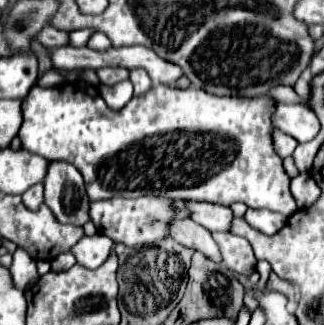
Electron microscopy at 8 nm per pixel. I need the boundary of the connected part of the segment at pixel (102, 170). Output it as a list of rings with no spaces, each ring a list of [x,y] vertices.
[[[76,80],[54,88],[36,84],[22,100],[24,122],[18,136],[24,150],[44,156],[46,160],[74,164],[84,176],[90,200],[154,194],[170,200],[196,200],[224,206],[244,202],[250,208],[268,208],[290,216],[298,206],[290,194],[290,178],[282,166],[282,158],[274,150],[274,110],[276,100],[270,96],[228,98],[198,88],[178,90],[172,86],[154,86],[148,94],[134,96],[122,110],[112,110],[88,82]]]

